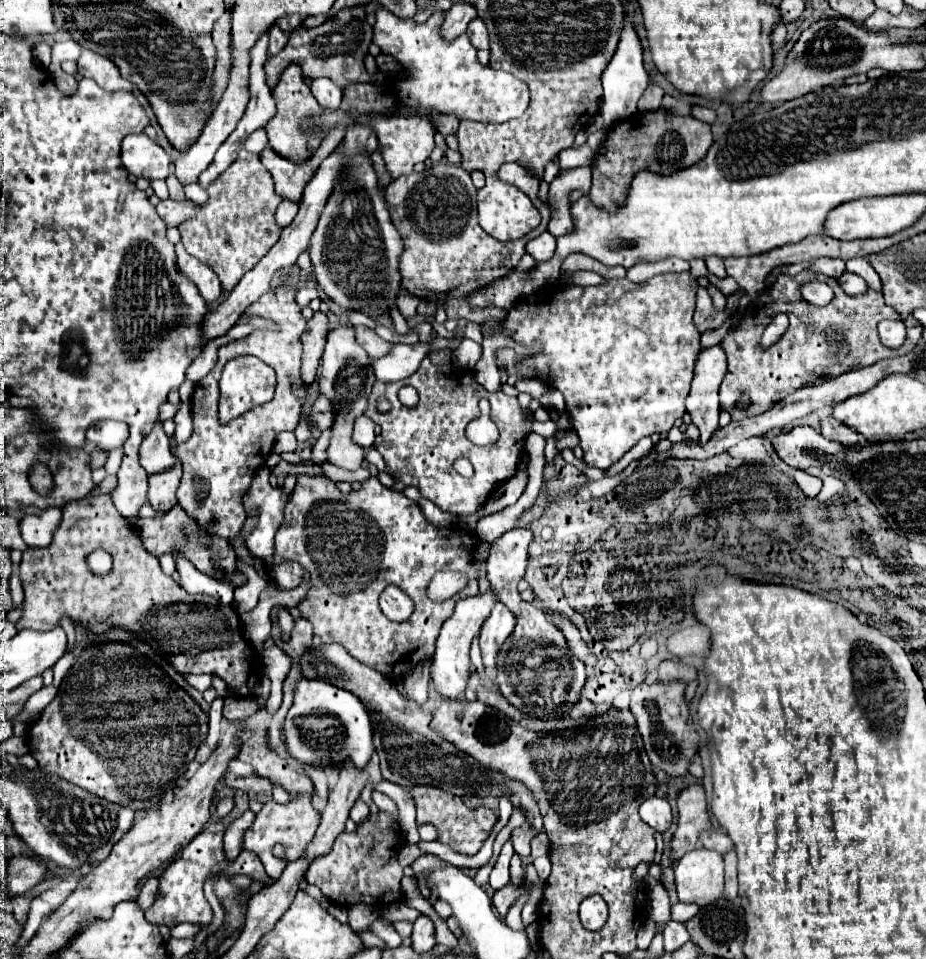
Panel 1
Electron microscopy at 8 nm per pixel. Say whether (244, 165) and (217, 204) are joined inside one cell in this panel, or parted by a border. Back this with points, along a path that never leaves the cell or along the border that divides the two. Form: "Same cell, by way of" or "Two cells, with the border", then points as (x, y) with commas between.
Same cell, by way of (223, 196), (218, 204)

